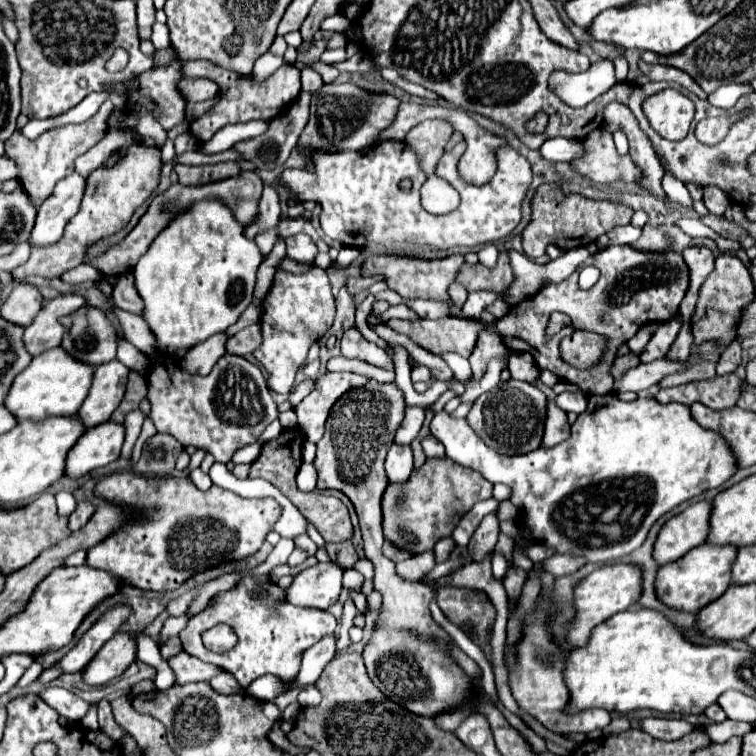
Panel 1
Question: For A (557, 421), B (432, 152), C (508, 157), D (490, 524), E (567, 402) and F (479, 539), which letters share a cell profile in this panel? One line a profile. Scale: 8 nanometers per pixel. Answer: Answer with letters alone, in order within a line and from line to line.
A
B
C
D F
E

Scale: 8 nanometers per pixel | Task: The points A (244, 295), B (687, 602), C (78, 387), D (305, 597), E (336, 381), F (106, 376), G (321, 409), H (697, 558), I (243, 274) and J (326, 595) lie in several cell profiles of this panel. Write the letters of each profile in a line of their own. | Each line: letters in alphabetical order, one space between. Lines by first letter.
A I
B H
C
D J
E G
F

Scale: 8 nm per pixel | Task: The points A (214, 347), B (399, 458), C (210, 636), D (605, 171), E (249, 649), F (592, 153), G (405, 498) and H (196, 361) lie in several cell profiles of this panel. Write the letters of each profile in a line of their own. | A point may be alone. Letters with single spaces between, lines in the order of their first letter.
A H
B
C
D F
E
G

